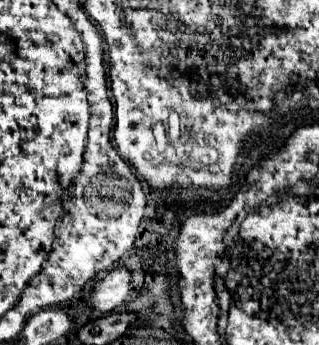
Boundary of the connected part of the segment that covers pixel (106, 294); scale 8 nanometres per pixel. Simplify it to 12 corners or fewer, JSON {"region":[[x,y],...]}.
{"region":[[119,266],[93,286],[87,300],[107,314],[125,302],[131,270]]}

